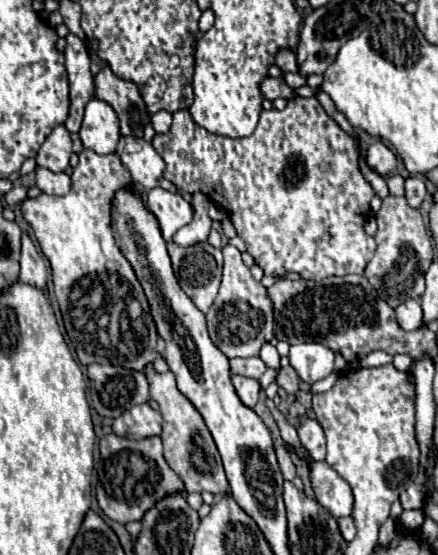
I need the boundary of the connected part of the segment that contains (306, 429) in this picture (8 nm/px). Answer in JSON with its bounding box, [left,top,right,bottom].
[297,419,325,461]

